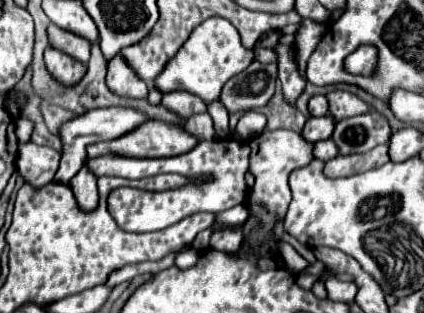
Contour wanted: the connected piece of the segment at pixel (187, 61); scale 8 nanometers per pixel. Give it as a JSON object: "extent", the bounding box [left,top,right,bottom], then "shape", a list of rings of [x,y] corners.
{"extent":[154,18,254,104],"shape":[[[208,18],[190,34],[184,46],[170,58],[168,66],[154,78],[156,90],[162,94],[172,90],[188,90],[202,98],[206,104],[218,100],[222,86],[254,62],[254,50],[244,48],[238,30],[224,18]]]}

